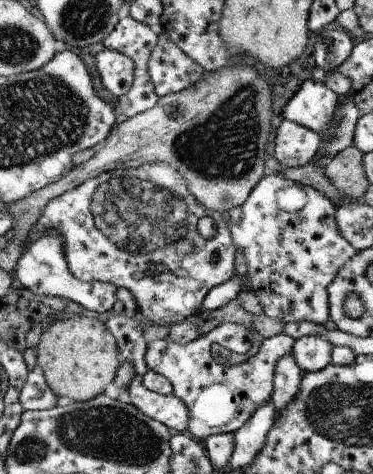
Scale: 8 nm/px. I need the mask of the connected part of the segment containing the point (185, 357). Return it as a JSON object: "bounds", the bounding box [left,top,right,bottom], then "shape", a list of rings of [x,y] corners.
{"bounds":[146,334,297,442],"shape":[[[200,334],[190,343],[176,343],[169,338],[147,342],[146,365],[148,370],[164,375],[170,380],[173,394],[188,408],[188,427],[192,437],[203,442],[210,435],[235,433],[246,425],[264,403],[274,397],[277,364],[292,350],[297,342],[294,336],[281,334],[265,338],[258,353],[238,365],[216,363],[210,352],[210,335]]]}

